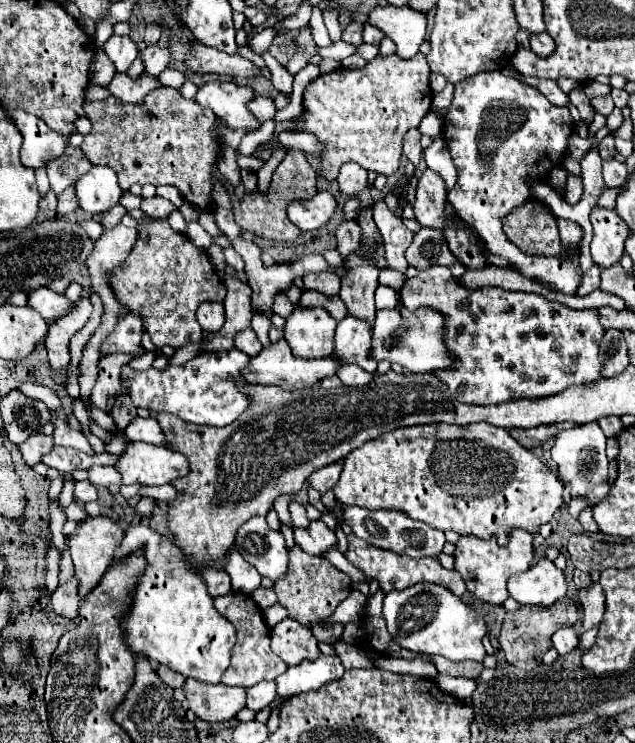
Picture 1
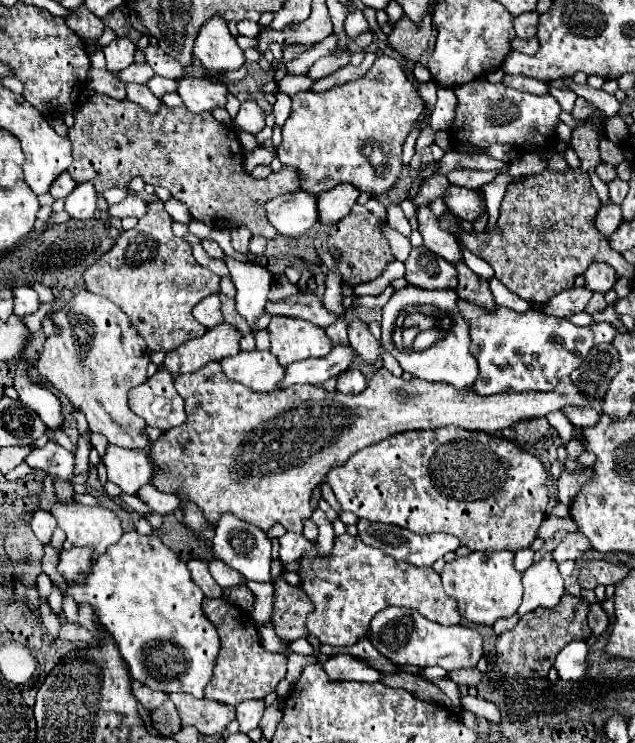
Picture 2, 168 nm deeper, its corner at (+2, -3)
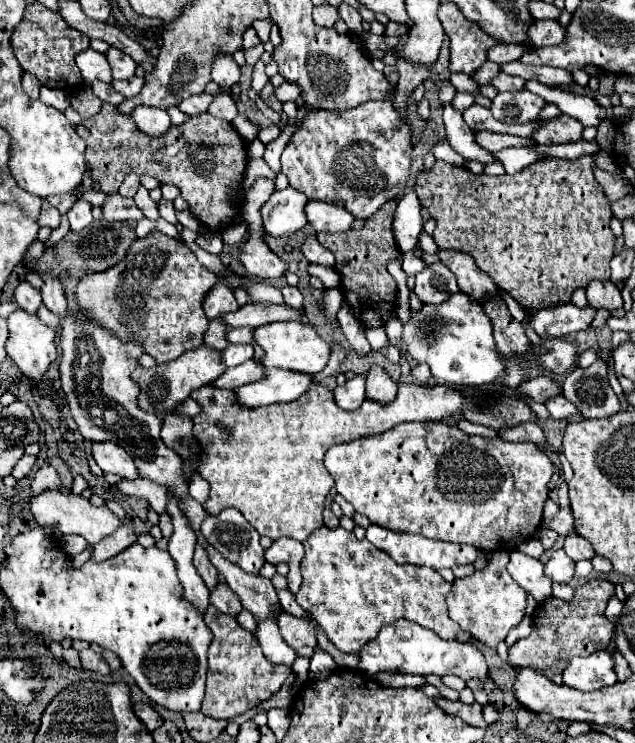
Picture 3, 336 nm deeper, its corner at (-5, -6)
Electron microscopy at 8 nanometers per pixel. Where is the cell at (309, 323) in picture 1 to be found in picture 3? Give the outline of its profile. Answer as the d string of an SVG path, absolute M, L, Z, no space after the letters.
M303 322L265 324L265 326L259 326L253 332L253 336L255 336L255 344L259 344L265 350L265 356L263 356L265 366L317 374L327 366L327 360L331 354L329 344L315 332L315 328L311 324L303 324Z

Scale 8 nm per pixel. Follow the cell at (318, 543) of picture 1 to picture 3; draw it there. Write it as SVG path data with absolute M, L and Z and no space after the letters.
M279 538L271 544L271 548L265 550L265 560L271 564L279 564L285 562L289 566L289 590L293 594L297 594L299 586L301 586L301 572L299 572L299 564L305 556L303 544L299 540L291 540L291 538Z

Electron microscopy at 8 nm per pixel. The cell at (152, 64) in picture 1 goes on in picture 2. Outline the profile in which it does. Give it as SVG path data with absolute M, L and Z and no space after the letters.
M146 63L144 65L130 65L130 67L126 67L118 73L118 81L122 81L124 85L128 85L128 83L146 83L150 77L154 77L154 73Z

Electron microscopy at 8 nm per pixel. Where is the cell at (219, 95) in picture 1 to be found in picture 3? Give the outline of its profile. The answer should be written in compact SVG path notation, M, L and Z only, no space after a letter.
M203 92L203 94L197 94L197 96L191 96L191 98L183 100L179 104L179 110L185 112L187 116L201 116L201 114L207 112L211 100L213 100L213 96L207 94L207 92Z

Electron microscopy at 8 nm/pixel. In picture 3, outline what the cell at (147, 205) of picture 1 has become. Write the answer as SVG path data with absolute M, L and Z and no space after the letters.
M109 194L103 204L103 218L109 222L115 220L139 220L143 218L143 212L139 212L139 206L133 202L133 198L123 198L121 194Z

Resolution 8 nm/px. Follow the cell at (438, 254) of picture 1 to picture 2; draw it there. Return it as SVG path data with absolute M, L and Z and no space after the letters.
M412 249L404 265L406 279L410 285L422 289L456 289L458 285L456 267L444 261L442 257L436 257L436 253L432 253L430 249Z

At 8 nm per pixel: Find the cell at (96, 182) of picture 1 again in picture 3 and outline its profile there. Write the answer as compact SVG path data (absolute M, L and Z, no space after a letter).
M77 200L73 208L67 212L67 218L71 222L71 230L83 230L93 222L91 216L91 204L87 200Z

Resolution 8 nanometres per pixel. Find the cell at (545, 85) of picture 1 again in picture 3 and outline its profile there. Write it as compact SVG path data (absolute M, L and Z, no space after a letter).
M499 74L497 78L491 80L491 84L499 92L519 92L525 88L525 80L521 76L509 76L509 74Z

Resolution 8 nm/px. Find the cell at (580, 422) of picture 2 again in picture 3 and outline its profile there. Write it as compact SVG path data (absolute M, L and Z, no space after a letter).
M555 396L555 400L547 400L545 406L555 420L567 420L567 418L579 414L579 410L565 396Z

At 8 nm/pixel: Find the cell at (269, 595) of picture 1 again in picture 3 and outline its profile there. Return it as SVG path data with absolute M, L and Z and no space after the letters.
M219 582L215 592L211 592L211 598L209 602L223 614L229 614L229 616L237 616L241 612L241 604L239 604L239 596L235 596L235 592L231 592L231 588L227 588L227 584Z

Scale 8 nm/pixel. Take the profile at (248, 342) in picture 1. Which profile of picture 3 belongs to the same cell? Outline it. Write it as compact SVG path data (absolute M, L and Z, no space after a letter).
M233 344L223 350L223 362L227 366L237 366L251 358L253 358L253 344Z

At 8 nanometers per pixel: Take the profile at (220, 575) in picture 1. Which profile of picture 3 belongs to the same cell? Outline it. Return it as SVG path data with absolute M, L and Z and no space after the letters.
M195 546L195 558L193 558L193 566L199 572L199 576L203 578L205 586L209 590L213 590L219 584L219 574L215 570L215 566L207 560L207 552L203 552L203 546Z

